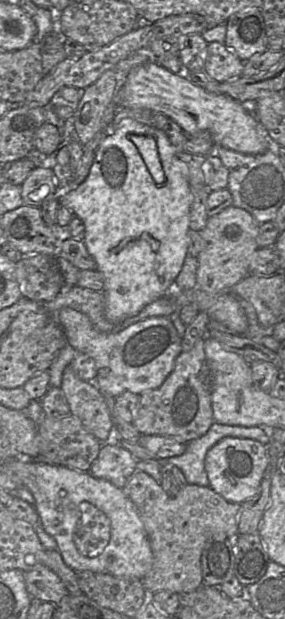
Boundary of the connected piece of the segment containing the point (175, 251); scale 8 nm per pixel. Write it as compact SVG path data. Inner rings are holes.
M125 118L107 134L95 151L94 161L87 178L75 189L59 190L60 205L79 217L85 226L84 244L104 277L102 293L105 297L105 316L113 324L120 325L134 317L147 305L163 298L179 275L188 254L188 231L193 196L190 190L188 169L180 159L167 135L156 128ZM129 135L146 135L154 138L160 161L166 176L163 187L153 180L144 160Z

